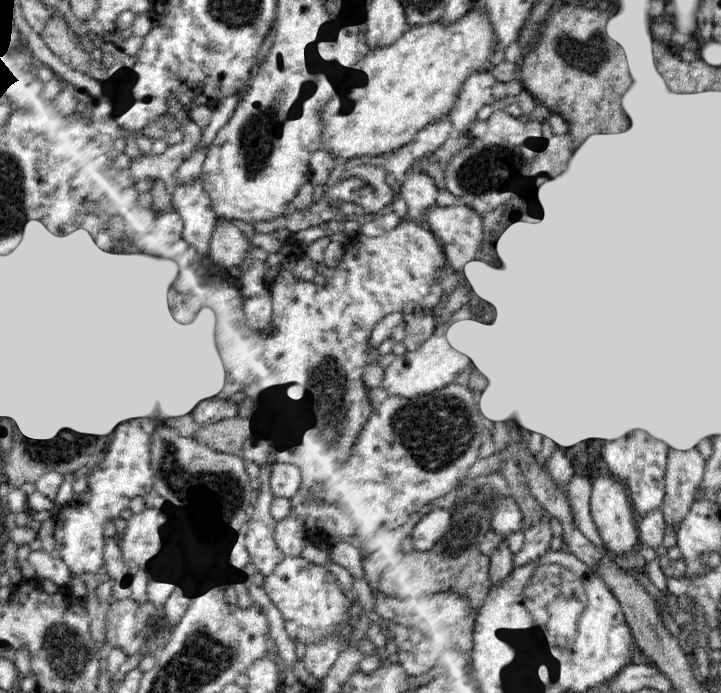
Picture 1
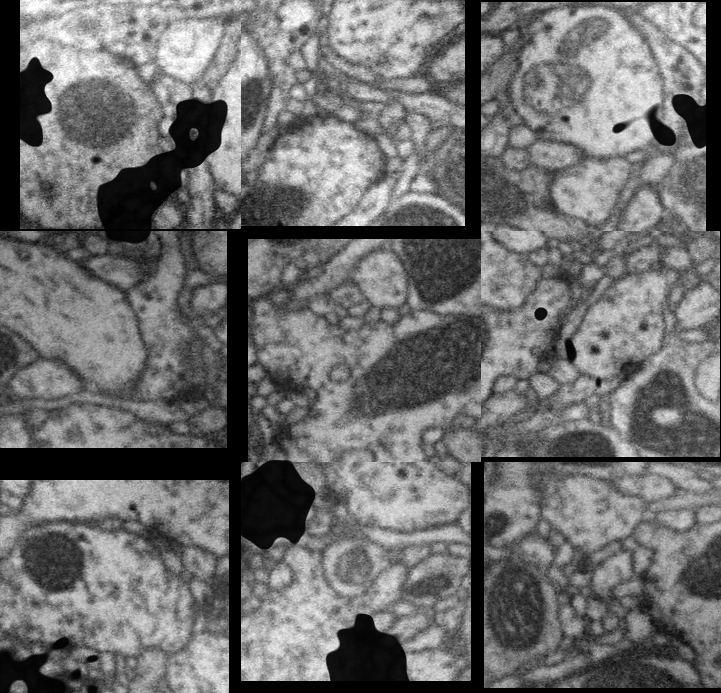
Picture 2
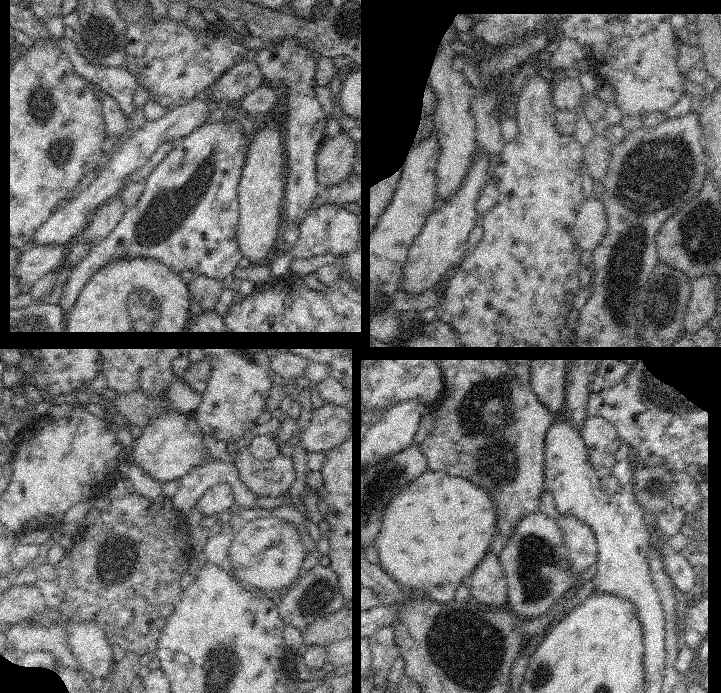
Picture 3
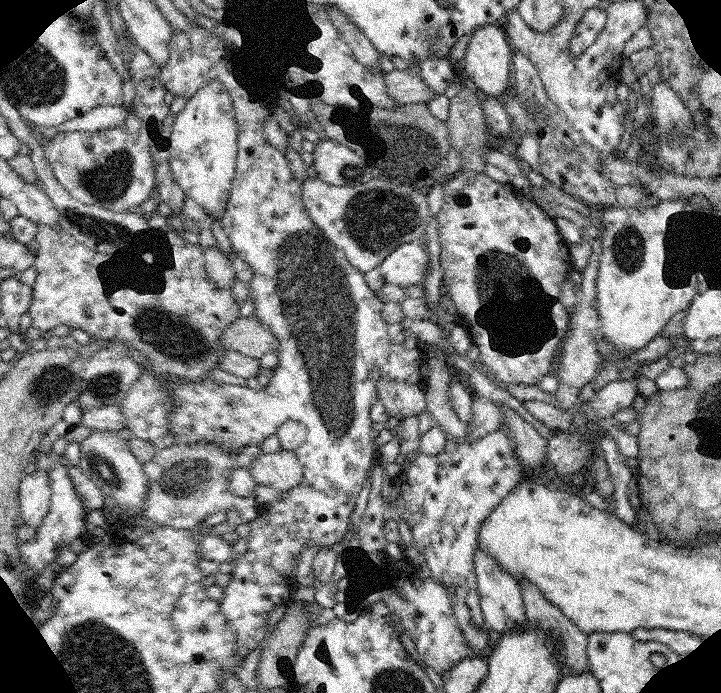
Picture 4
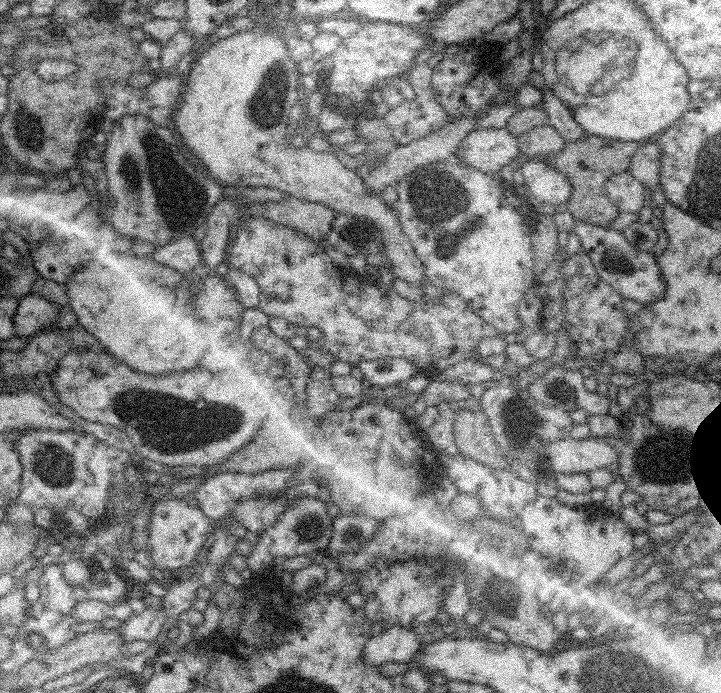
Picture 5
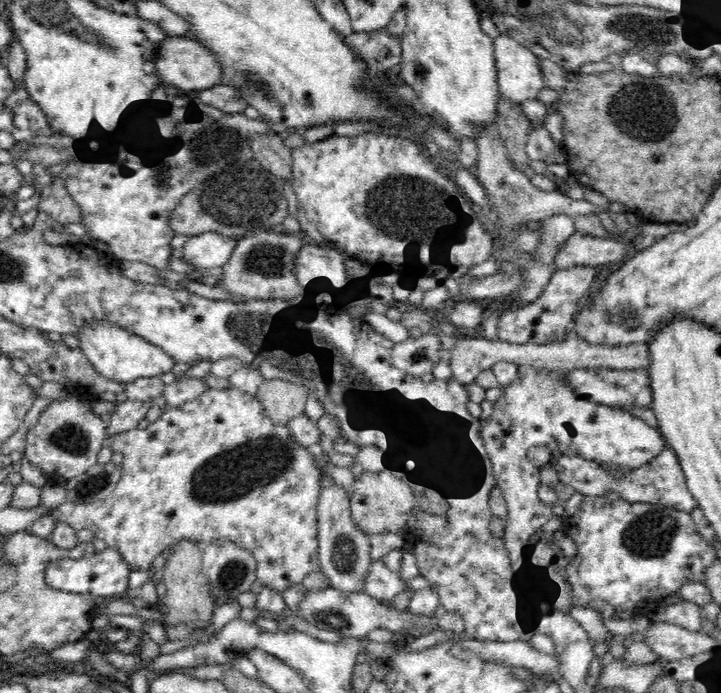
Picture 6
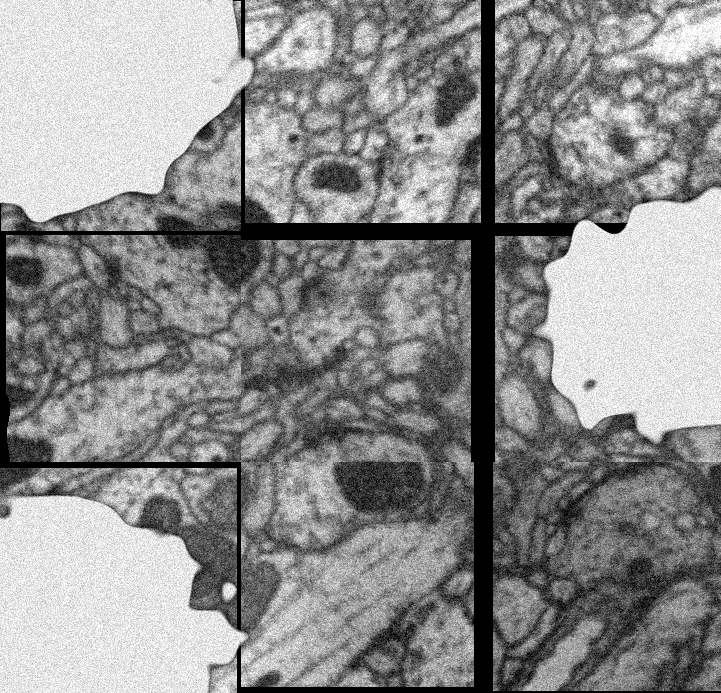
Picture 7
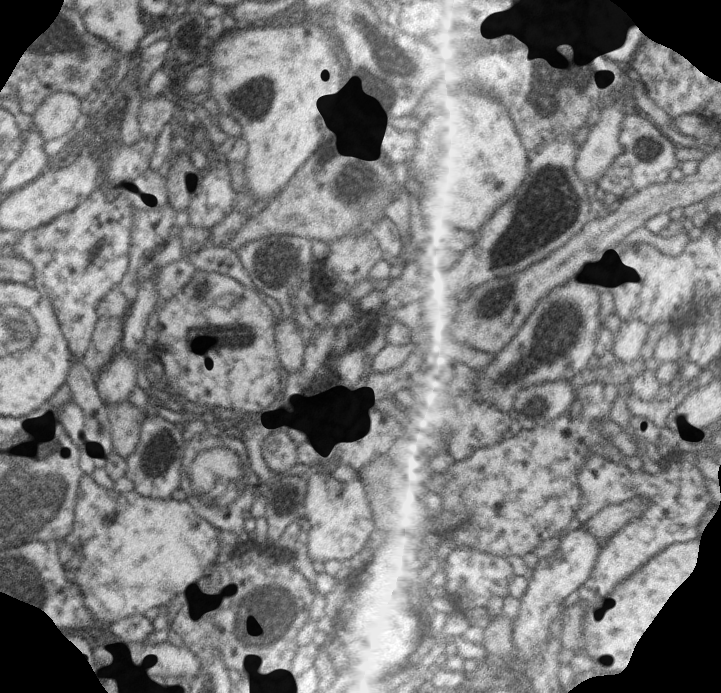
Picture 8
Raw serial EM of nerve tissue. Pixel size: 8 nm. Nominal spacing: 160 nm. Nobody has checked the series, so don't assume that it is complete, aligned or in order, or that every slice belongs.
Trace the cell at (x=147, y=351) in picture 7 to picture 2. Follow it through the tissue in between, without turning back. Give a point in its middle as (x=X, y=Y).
(x=624, y=328)

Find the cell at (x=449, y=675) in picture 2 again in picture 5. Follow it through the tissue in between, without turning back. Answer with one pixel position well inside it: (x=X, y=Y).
(x=397, y=644)

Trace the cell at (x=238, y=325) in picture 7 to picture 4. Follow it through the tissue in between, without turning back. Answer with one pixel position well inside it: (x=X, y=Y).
(x=248, y=336)

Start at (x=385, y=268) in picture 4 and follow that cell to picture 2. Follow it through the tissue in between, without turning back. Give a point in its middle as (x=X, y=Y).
(x=383, y=277)

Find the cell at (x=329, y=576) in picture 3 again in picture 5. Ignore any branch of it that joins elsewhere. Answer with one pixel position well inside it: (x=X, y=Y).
(x=635, y=274)

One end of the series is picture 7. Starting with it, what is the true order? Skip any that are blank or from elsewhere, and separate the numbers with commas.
7, 6, 4, 2, 1, 5, 8, 3

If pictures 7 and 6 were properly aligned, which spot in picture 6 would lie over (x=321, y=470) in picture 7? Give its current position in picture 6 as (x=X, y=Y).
(x=349, y=215)

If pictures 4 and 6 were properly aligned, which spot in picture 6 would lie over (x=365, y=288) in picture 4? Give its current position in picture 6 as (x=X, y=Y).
(x=325, y=312)

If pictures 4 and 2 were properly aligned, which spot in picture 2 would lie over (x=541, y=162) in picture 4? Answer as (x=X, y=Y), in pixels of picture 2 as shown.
(x=369, y=90)

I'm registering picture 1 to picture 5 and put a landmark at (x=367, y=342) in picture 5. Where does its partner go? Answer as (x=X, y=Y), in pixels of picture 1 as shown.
(x=305, y=341)

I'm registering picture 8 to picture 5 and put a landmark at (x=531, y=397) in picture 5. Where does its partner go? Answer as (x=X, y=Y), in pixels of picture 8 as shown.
(x=307, y=481)

